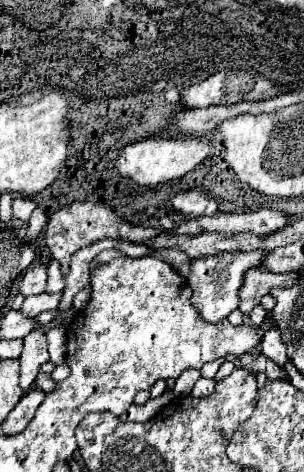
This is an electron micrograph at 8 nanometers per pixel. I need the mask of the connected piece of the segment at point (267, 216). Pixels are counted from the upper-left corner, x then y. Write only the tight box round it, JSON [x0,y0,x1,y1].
[170,208,288,234]

